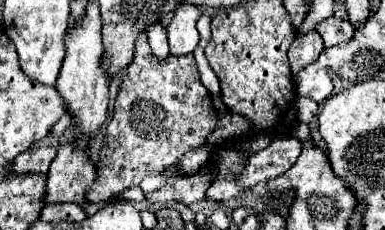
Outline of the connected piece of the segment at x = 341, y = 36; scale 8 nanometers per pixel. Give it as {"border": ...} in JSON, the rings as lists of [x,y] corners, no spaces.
{"border":[[[334,16],[322,20],[316,26],[316,30],[322,36],[326,48],[342,44],[342,42],[348,42],[354,36],[354,26],[348,20],[340,20],[340,18],[334,18]]]}

